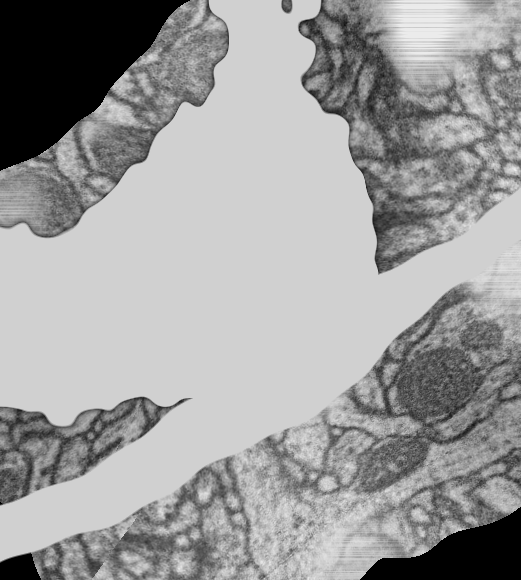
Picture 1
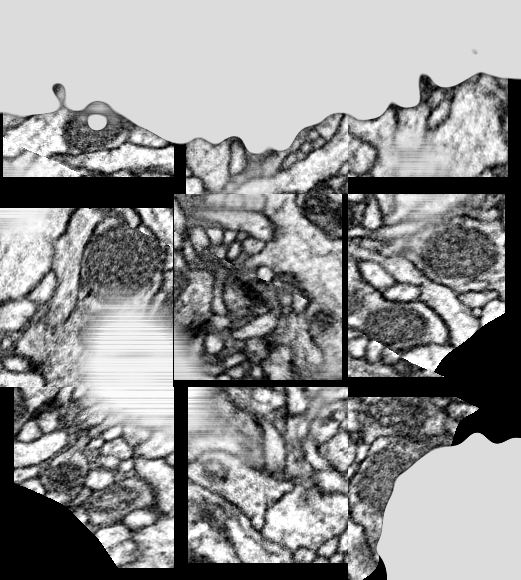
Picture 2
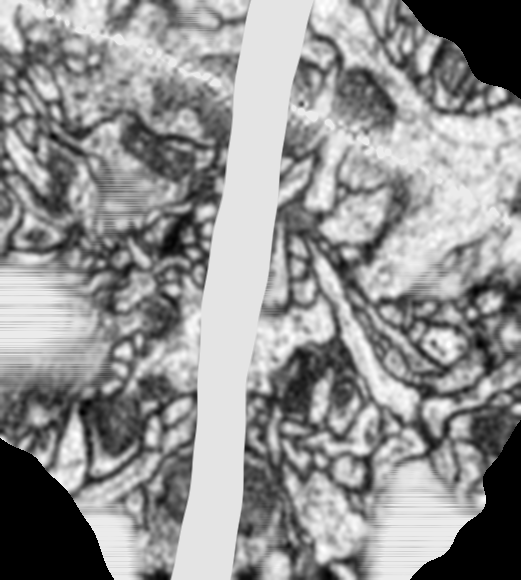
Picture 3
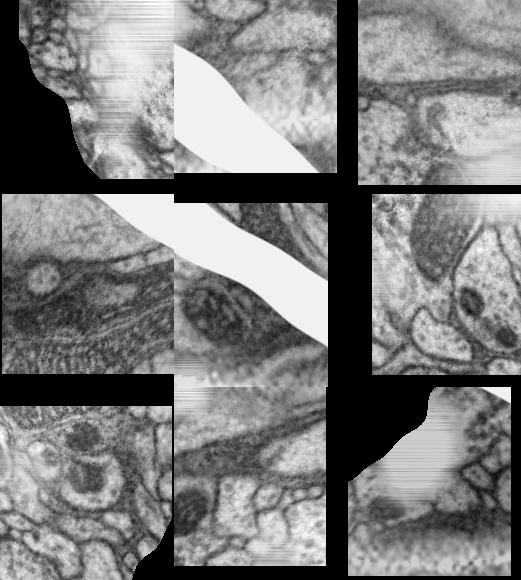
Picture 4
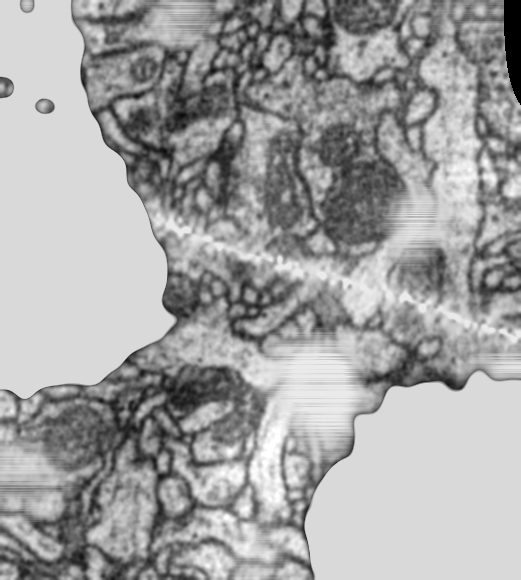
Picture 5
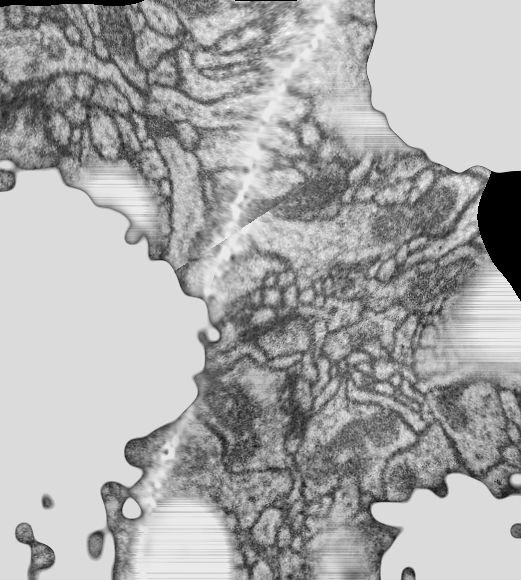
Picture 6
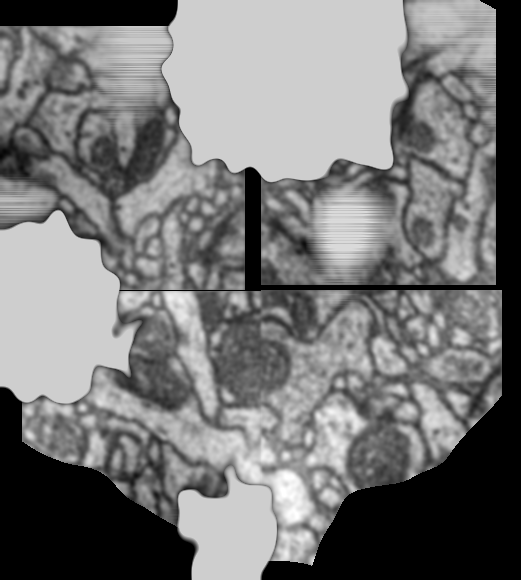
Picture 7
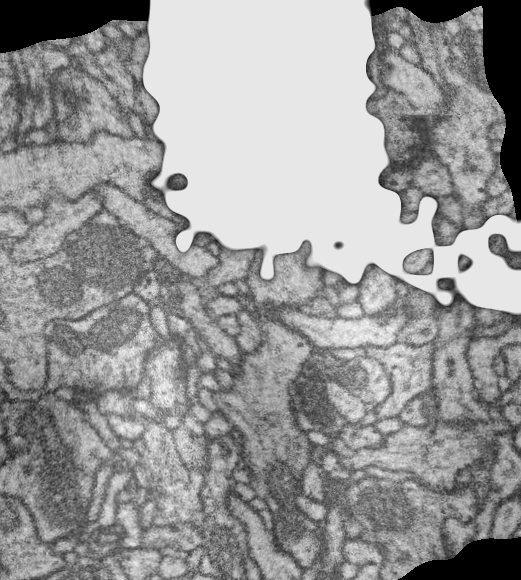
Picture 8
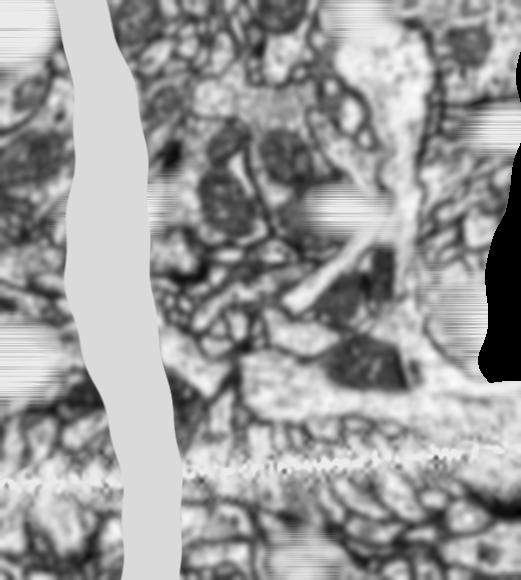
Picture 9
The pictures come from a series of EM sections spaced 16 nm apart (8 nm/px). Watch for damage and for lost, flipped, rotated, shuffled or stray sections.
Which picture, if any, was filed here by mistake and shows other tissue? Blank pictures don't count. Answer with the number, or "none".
4

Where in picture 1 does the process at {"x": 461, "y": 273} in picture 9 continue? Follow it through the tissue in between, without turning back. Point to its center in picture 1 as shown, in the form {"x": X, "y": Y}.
{"x": 394, "y": 522}

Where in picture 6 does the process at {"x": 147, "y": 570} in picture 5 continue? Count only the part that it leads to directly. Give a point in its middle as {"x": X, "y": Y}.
{"x": 289, "y": 37}

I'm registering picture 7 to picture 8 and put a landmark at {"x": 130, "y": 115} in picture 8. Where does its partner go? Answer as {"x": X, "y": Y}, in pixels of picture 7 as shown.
{"x": 154, "y": 459}

